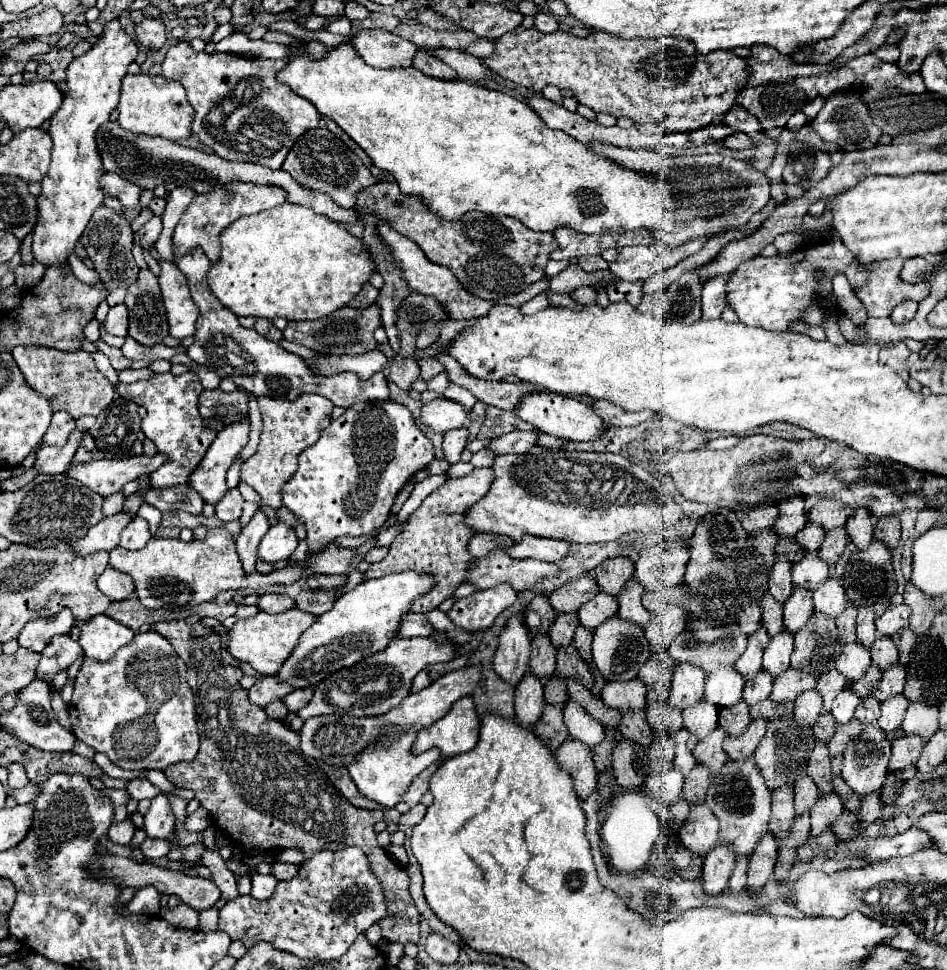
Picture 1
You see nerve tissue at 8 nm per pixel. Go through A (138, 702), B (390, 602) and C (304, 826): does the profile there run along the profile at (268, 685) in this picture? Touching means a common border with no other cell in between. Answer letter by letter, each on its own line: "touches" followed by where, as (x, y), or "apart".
A: apart
B: touches (285, 681)
C: touches (251, 701)

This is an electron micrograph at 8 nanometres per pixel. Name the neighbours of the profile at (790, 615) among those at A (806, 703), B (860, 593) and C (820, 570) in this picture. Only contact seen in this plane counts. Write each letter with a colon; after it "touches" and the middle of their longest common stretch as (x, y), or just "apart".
A: apart
B: apart
C: touches (803, 588)

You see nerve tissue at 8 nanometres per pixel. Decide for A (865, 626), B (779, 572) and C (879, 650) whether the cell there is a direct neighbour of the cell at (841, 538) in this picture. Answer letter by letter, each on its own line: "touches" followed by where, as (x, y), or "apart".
A: apart
B: apart
C: apart

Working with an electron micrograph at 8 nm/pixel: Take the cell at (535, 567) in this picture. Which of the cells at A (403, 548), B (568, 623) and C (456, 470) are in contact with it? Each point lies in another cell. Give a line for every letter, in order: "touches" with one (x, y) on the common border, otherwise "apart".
A: touches (468, 570)
B: apart
C: apart

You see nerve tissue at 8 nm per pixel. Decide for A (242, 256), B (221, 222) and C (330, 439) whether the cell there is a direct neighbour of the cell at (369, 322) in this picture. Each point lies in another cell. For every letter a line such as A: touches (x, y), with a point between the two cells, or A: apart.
A: touches (318, 318)
B: apart
C: apart

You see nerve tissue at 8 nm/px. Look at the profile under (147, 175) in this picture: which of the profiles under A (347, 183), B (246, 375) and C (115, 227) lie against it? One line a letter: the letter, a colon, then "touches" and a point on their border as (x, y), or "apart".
A: touches (315, 190)
B: touches (189, 187)
C: apart

